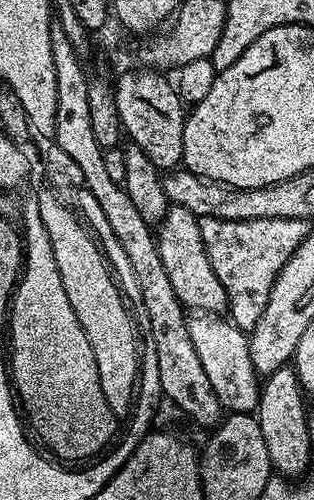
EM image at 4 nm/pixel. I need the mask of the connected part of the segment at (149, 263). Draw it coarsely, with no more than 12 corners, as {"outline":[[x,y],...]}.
{"outline":[[61,24],[55,145],[83,171],[136,274],[162,396],[214,430],[224,409],[196,358],[155,229],[105,169],[90,78]]}

